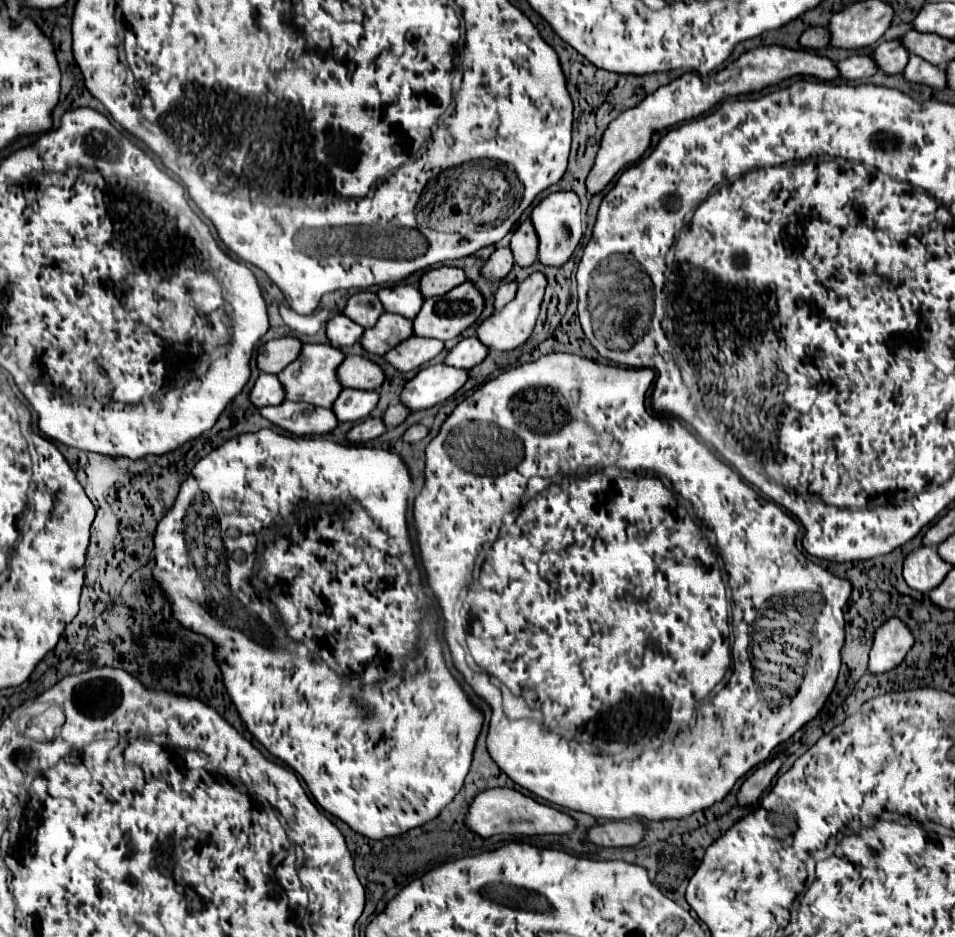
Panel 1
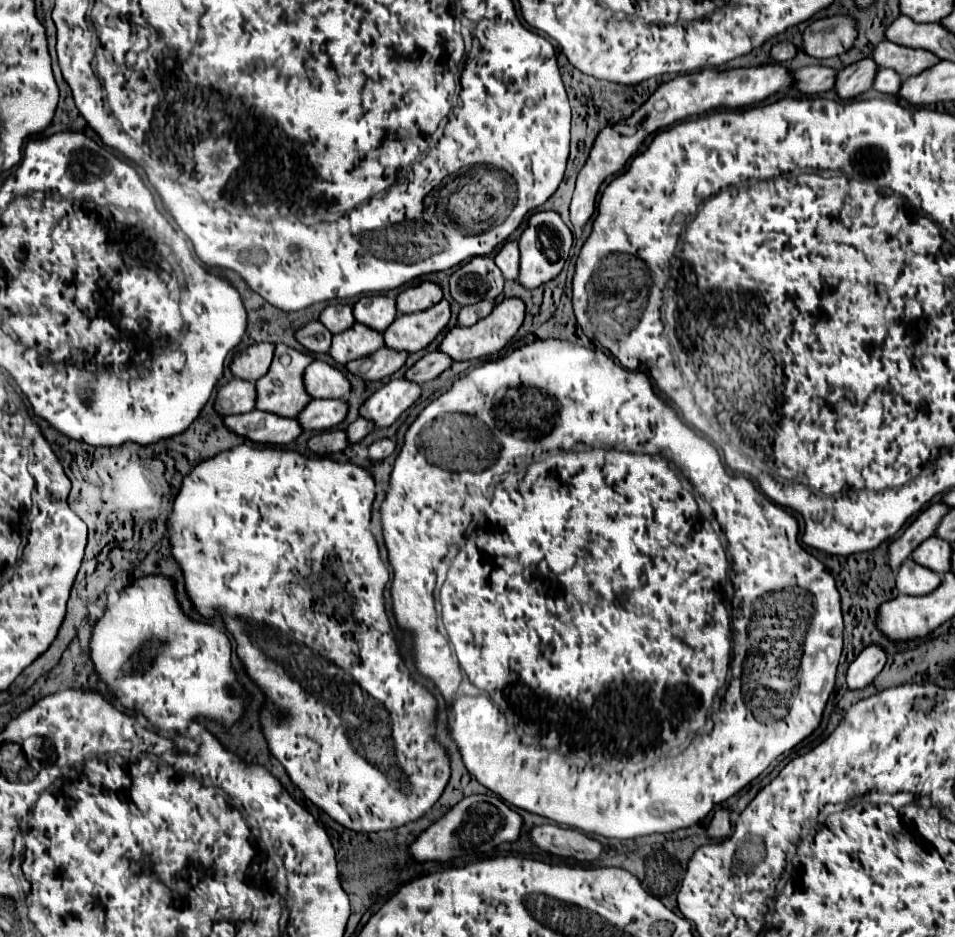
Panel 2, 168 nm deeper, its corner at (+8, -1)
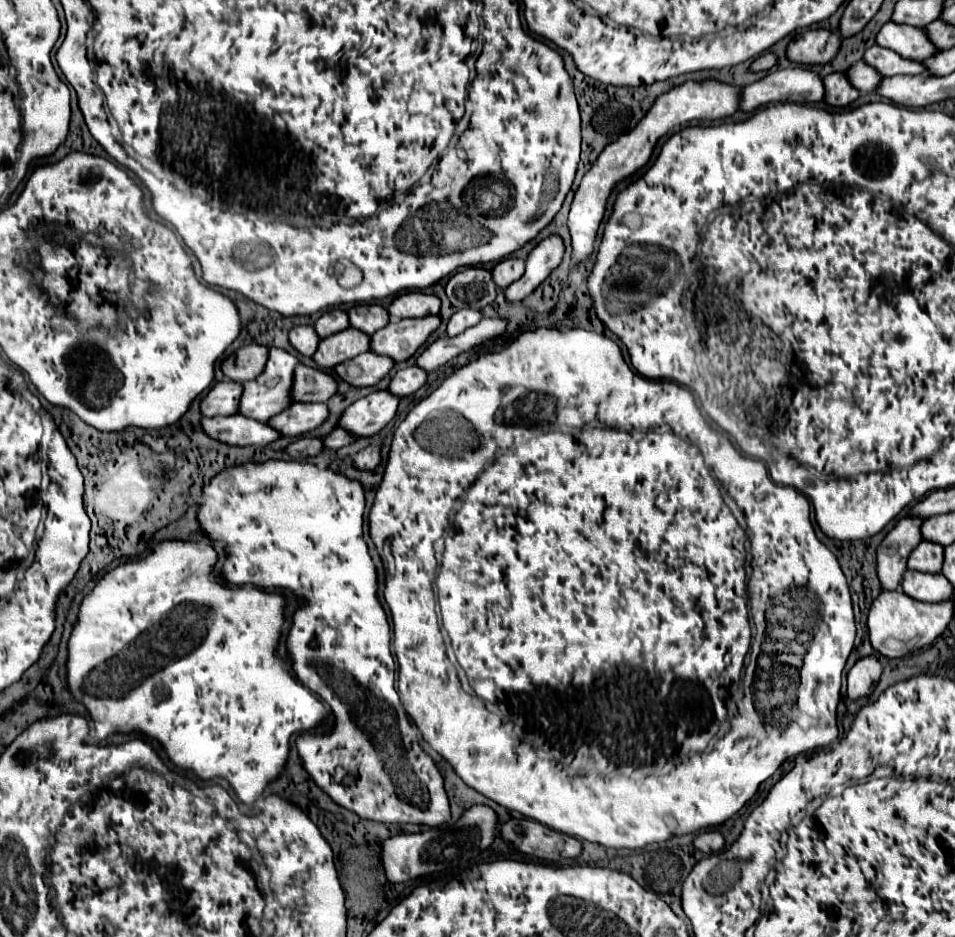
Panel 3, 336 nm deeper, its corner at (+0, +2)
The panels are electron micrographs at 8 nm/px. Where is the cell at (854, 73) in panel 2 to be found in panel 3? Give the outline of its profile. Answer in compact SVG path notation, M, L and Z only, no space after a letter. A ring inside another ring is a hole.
M843 71L829 73L823 79L823 83L825 83L825 101L829 105L847 107L849 103L853 103L859 97L859 91L851 85L851 81L847 79L847 73L843 73Z

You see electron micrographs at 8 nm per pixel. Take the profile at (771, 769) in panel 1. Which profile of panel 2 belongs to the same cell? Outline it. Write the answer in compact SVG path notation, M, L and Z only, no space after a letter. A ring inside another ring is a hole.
M717 810L711 824L707 826L705 834L709 838L727 838L731 834L731 822L729 822L729 812L727 810Z

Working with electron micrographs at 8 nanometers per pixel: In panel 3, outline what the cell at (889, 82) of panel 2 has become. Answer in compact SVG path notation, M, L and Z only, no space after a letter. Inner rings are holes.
M859 61L859 63L851 65L849 71L847 71L847 75L849 75L851 83L853 83L861 93L871 93L871 91L875 91L875 89L879 87L881 79L883 79L883 77L879 75L879 71L875 71L875 67L867 65L865 61Z

